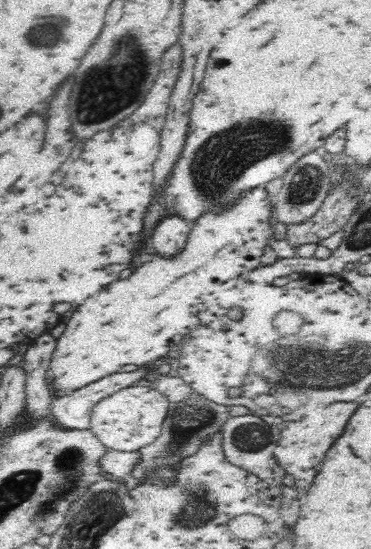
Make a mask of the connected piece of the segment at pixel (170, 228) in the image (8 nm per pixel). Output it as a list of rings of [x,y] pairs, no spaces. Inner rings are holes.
[[[166,216],[166,220],[160,220],[156,228],[152,228],[156,236],[150,238],[150,244],[158,254],[172,256],[186,244],[190,228],[190,222],[180,216]]]

